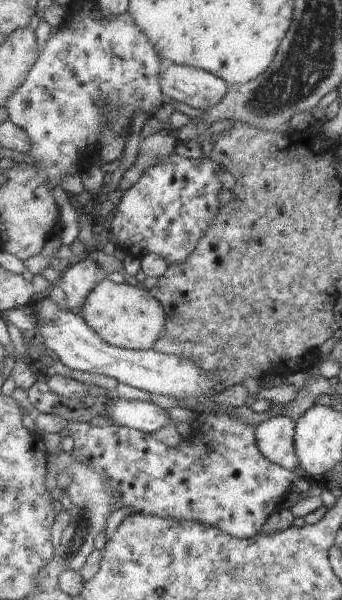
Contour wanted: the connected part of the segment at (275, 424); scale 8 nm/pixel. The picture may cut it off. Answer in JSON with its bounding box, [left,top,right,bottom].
[254,416,299,472]

